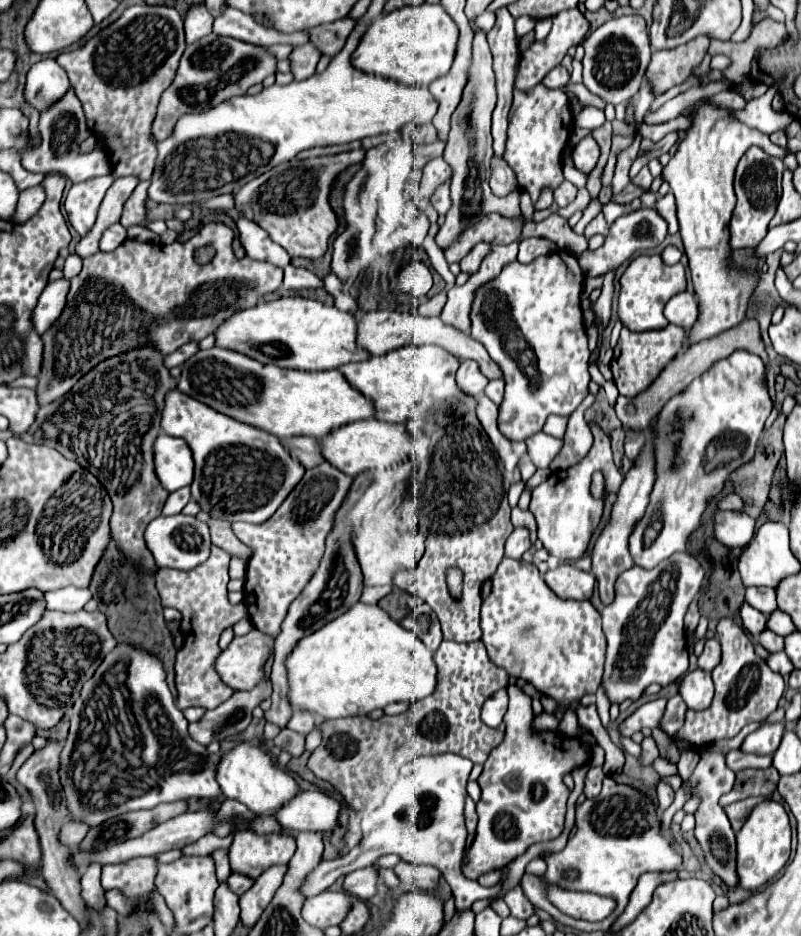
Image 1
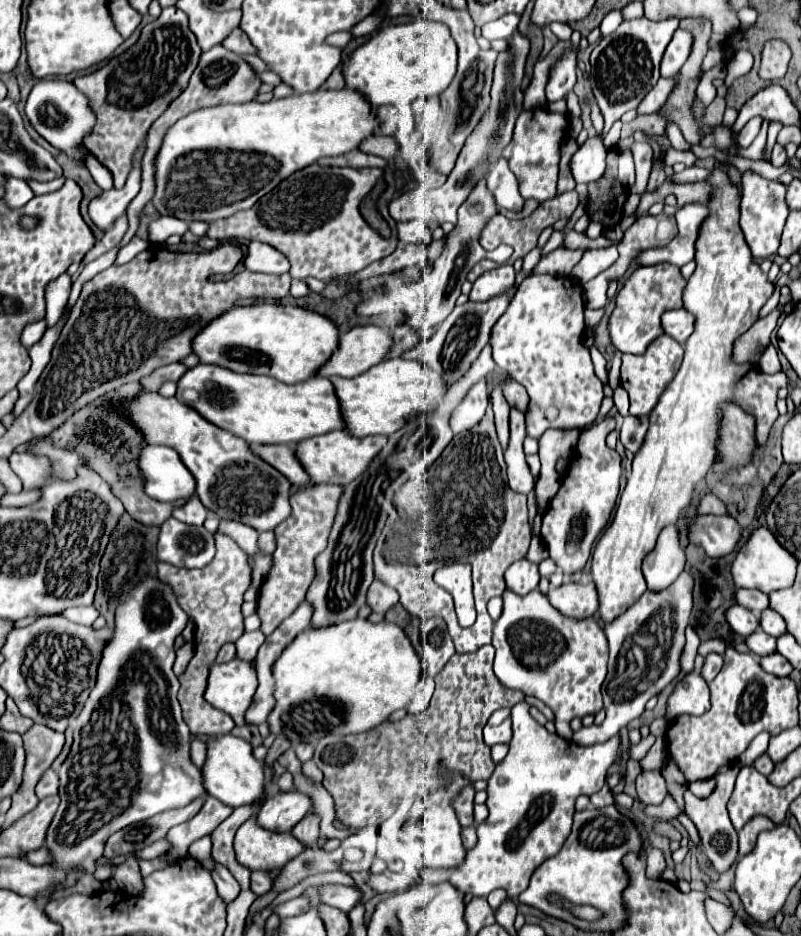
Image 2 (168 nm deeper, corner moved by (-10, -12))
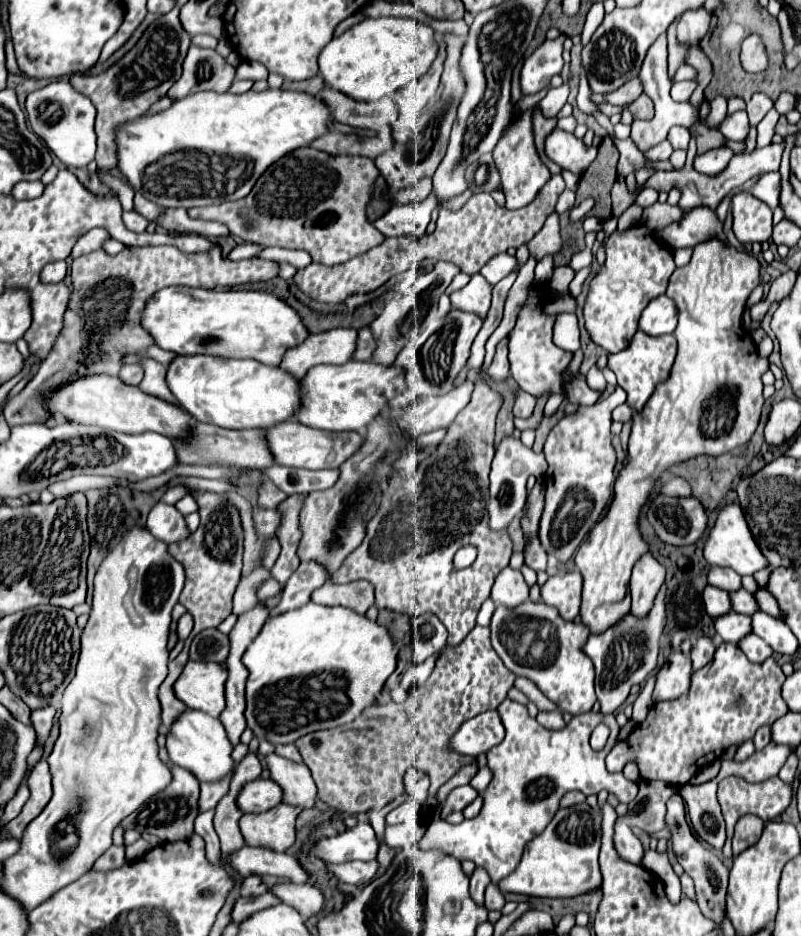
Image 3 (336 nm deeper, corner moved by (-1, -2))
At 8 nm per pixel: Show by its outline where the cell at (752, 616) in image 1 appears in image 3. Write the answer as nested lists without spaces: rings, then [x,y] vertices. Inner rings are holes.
[[[707,585],[703,589],[703,605],[705,605],[705,611],[711,617],[723,615],[723,611],[729,611],[731,609],[731,601],[727,599],[727,591],[717,589],[713,585]]]

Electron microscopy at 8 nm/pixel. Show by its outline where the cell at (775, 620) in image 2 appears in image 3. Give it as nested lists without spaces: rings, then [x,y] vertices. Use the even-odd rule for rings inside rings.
[[[737,589],[733,593],[729,593],[731,597],[731,609],[737,611],[737,613],[743,613],[743,615],[751,615],[751,611],[757,611],[757,603],[755,603],[755,597],[753,593],[745,591],[745,589]]]

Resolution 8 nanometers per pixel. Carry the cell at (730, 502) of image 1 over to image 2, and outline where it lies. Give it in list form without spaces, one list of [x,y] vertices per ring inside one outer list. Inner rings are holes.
[[[708,493],[702,497],[702,501],[698,505],[698,513],[702,513],[702,515],[728,515],[728,509],[716,495]]]

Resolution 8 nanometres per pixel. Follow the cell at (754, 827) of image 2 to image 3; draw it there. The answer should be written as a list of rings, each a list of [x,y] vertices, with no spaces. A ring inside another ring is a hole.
[[[743,815],[743,819],[737,821],[735,825],[735,835],[733,835],[733,857],[737,857],[741,851],[751,847],[763,833],[765,823],[761,819],[755,819],[755,815]]]

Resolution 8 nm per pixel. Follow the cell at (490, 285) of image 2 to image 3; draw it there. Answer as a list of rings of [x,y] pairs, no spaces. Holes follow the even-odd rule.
[[[475,273],[467,287],[461,291],[451,293],[451,307],[465,313],[475,313],[481,319],[487,317],[487,311],[491,307],[491,285],[485,281],[481,273]]]

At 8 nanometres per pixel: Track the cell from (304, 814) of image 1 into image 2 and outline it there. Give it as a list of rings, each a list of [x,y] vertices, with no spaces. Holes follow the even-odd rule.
[[[276,791],[258,811],[258,823],[274,833],[290,833],[304,817],[312,813],[312,799],[298,791]]]

